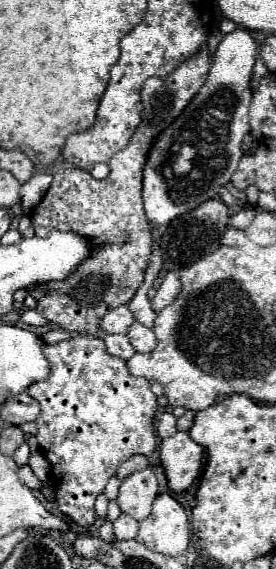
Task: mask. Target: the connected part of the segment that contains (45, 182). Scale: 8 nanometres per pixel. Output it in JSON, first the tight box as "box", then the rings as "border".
{"box":[20,172,52,214],"border":[[[36,172],[26,184],[20,186],[20,198],[22,198],[22,208],[26,214],[32,212],[32,208],[40,202],[42,194],[48,190],[52,182],[52,176],[46,172]]]}

